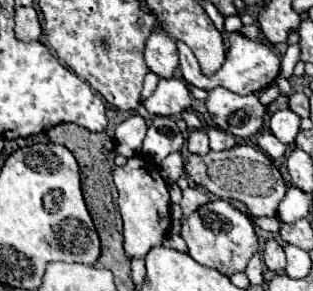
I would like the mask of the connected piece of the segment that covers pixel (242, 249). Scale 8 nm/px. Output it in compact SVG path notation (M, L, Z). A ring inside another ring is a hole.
M223 199L209 201L201 209L197 209L197 213L191 213L187 221L183 221L181 237L185 239L189 247L189 255L197 263L213 267L223 275L245 271L251 255L259 249L259 241L257 241L251 219L239 209L235 209L229 201L223 201Z

